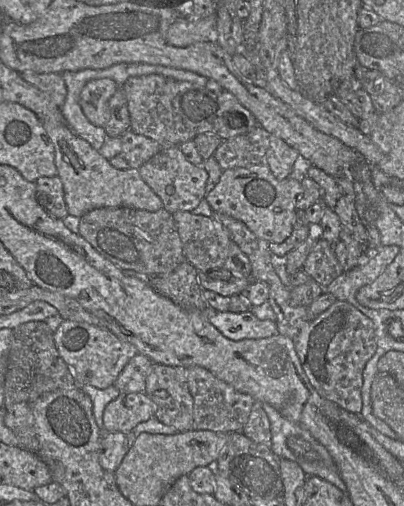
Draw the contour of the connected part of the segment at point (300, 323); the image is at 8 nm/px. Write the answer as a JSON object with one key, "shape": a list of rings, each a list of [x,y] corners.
{"shape":[[[212,212],[211,217],[222,224],[232,241],[248,257],[251,264],[251,279],[263,281],[268,285],[267,302],[275,313],[278,333],[293,341],[303,370],[311,385],[323,398],[335,402],[350,413],[360,415],[363,371],[377,350],[373,322],[353,305],[341,300],[336,300],[327,310],[314,320],[309,321],[307,319],[307,306],[290,305],[290,288],[282,283],[274,270],[269,242],[260,239],[243,222],[230,216]]]}

